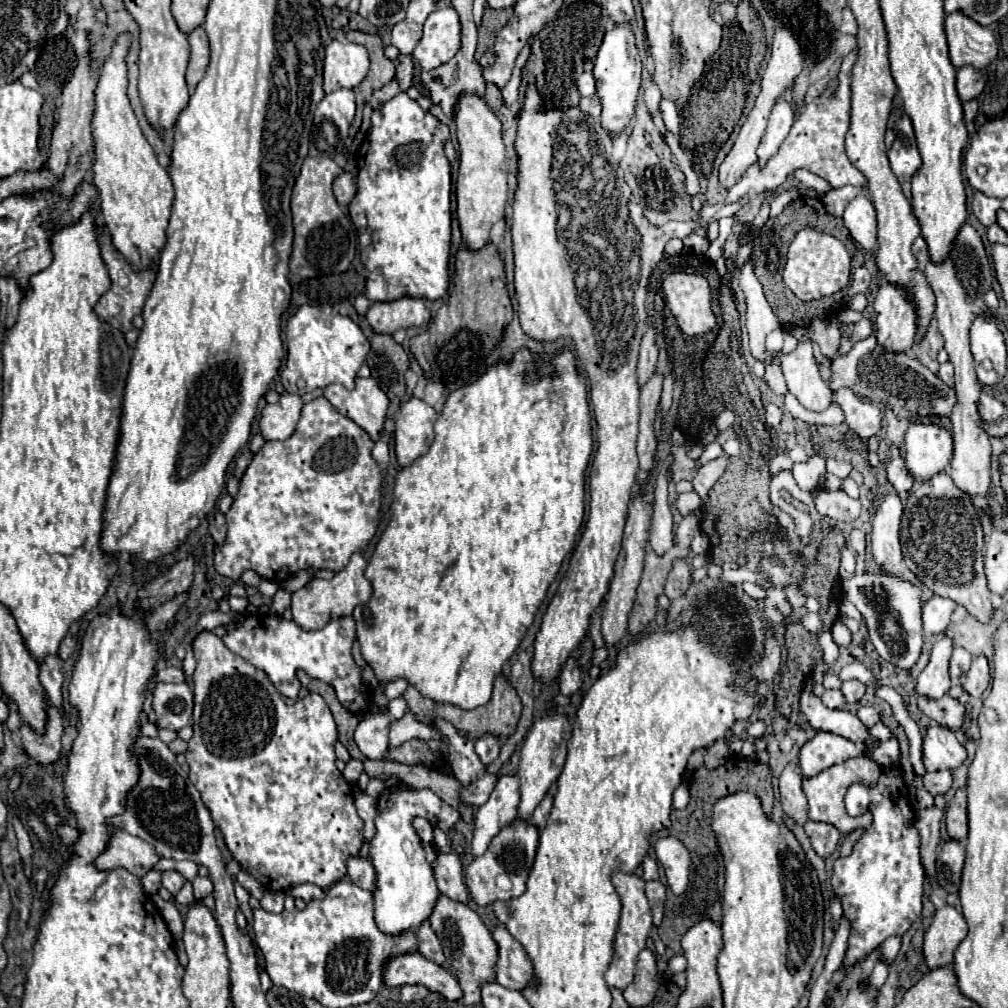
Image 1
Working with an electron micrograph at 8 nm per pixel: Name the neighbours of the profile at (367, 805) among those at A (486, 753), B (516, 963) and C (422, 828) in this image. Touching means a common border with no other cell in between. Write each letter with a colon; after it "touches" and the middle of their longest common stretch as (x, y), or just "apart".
A: apart
B: apart
C: apart

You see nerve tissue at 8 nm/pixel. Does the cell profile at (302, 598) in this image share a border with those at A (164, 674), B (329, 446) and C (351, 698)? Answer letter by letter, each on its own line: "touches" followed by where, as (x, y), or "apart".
A: apart
B: touches (349, 560)
C: touches (319, 628)

